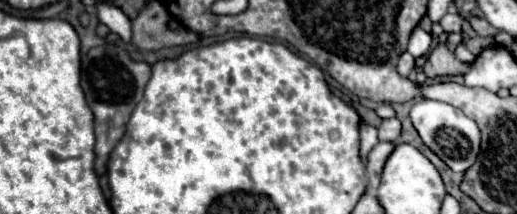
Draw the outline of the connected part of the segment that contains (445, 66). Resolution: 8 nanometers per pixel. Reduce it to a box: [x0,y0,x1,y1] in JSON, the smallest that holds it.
[424,43,468,79]

